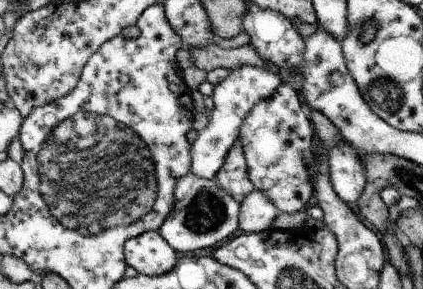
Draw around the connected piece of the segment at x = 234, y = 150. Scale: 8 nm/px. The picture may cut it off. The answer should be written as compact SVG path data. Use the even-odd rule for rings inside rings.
M239 140L229 150L229 156L225 157L225 165L217 173L216 181L238 201L246 200L256 189L250 181L248 162Z

